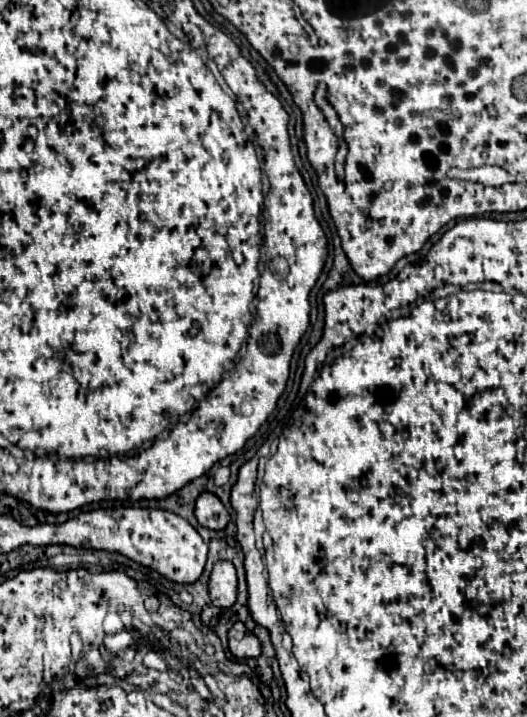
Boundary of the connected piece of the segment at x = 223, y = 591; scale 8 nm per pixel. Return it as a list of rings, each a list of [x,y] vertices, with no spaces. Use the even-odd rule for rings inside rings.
[[[221,560],[213,566],[209,578],[209,594],[215,606],[229,608],[237,600],[237,572],[233,562]]]

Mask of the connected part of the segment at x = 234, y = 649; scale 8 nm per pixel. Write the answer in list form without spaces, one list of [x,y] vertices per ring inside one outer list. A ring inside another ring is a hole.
[[[235,622],[229,630],[229,650],[239,660],[257,658],[261,654],[259,638],[245,628],[243,622]]]

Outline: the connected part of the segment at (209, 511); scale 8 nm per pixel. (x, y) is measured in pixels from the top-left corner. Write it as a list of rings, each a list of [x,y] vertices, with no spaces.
[[[203,492],[195,504],[195,516],[209,530],[223,530],[229,522],[229,512],[213,492]]]

